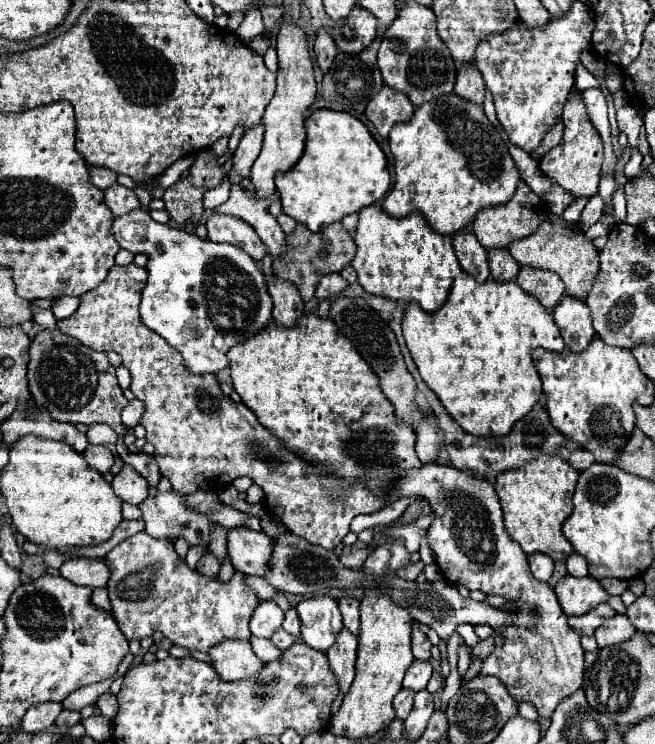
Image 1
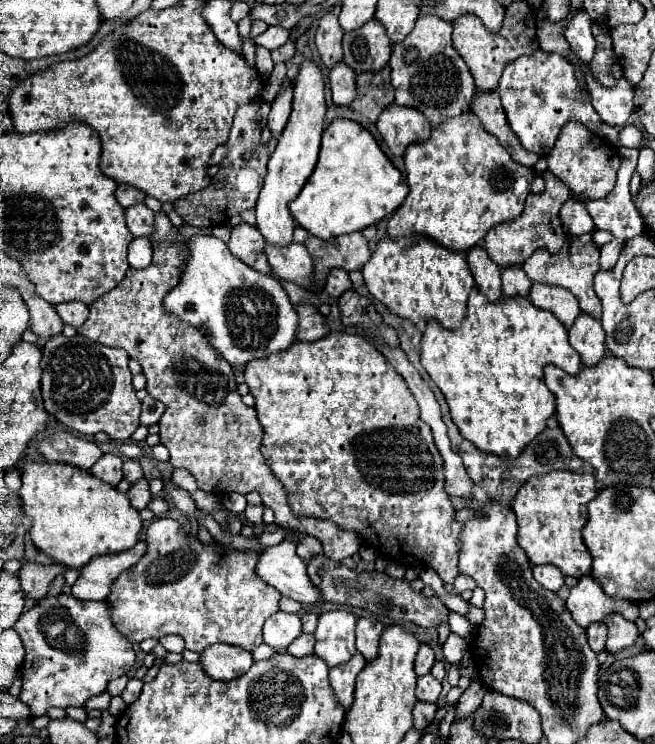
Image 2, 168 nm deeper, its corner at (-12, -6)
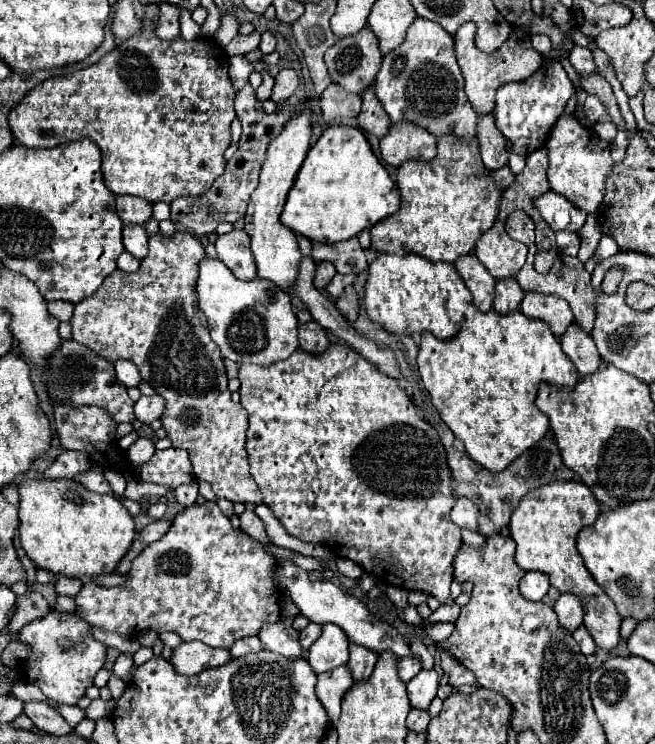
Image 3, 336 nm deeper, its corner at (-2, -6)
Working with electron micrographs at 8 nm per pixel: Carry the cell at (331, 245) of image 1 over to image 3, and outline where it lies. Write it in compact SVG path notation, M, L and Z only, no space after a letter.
M358 239L340 241L340 243L312 243L312 259L314 261L330 261L334 263L338 273L362 273L366 271L366 257L358 243Z

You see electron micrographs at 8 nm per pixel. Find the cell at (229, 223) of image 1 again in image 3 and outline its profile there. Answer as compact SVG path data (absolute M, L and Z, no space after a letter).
M234 229L216 239L218 259L234 271L234 275L242 281L250 281L256 277L254 257L250 255L250 237L244 229Z

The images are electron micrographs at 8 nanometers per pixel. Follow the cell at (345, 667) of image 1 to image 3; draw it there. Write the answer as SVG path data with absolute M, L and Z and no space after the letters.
M336 667L334 671L318 675L316 695L328 713L330 727L336 727L338 717L340 717L342 697L346 695L346 691L352 685L354 685L354 679L352 679L352 673L348 667Z

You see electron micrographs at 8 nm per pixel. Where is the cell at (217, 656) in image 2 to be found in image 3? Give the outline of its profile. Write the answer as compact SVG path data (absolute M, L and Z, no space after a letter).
M188 641L188 643L180 643L172 651L172 657L168 661L180 675L196 675L204 669L212 669L222 663L228 663L230 653L226 649L214 649L198 641Z

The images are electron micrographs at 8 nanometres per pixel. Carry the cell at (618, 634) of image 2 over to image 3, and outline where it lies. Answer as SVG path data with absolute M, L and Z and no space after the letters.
M548 483L546 487L530 491L530 495L522 499L518 511L514 511L514 517L510 521L510 537L516 541L516 563L524 571L546 573L550 577L550 585L560 593L578 595L584 607L584 627L594 637L596 647L610 651L620 641L622 617L618 615L614 601L592 579L576 549L576 535L584 527L594 525L598 515L600 503L584 483Z

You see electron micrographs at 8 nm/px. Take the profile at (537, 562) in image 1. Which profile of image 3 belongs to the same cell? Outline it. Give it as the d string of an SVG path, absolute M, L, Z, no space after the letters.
M532 571L520 579L520 593L530 601L540 601L548 593L548 577L544 573Z

